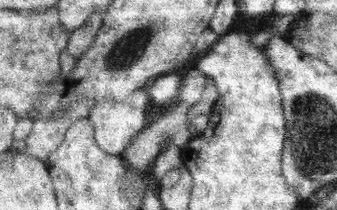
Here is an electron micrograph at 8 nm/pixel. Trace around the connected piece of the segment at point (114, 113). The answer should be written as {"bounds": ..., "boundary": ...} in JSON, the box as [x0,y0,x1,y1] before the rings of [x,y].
{"bounds":[90,88,151,155],"boundary":[[[148,88],[136,89],[131,95],[124,97],[121,101],[116,101],[112,97],[104,97],[99,100],[90,111],[90,120],[93,126],[93,135],[96,136],[97,145],[108,154],[121,155],[132,139],[148,125],[146,112],[151,105]]]}

